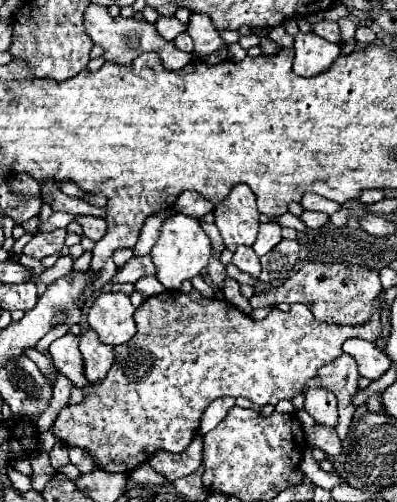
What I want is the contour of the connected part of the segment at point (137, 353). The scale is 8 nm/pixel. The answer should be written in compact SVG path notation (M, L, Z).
M193 289L191 293L181 293L181 291L163 291L161 295L155 295L155 297L149 297L137 311L135 311L135 321L137 321L137 335L131 337L131 341L127 341L125 345L119 345L115 347L115 361L109 369L109 373L97 381L97 383L91 383L85 387L85 399L79 403L79 405L69 405L65 407L59 417L55 419L53 427L51 427L51 433L65 445L69 447L81 447L85 449L95 465L107 473L131 473L137 465L141 465L143 461L147 461L153 453L157 451L169 451L169 453L181 453L189 447L189 443L193 441L193 437L197 435L197 429L199 429L199 419L203 415L203 411L219 397L225 397L225 395L231 395L231 397L247 397L251 399L253 403L257 405L277 405L281 399L291 399L295 395L301 393L303 389L303 383L307 383L307 379L315 377L317 371L331 363L333 359L337 359L341 355L341 343L349 337L357 337L357 339L365 339L365 341L375 341L379 335L381 335L381 297L375 299L375 313L371 315L371 319L363 325L345 325L345 327L339 327L339 325L329 325L329 323L321 323L317 321L311 311L301 305L301 303L295 303L291 305L291 309L287 313L279 311L279 309L273 309L269 313L267 319L263 321L255 321L251 319L249 315L241 313L237 307L233 307L231 303L227 303L225 299L207 299L203 297L197 289Z

